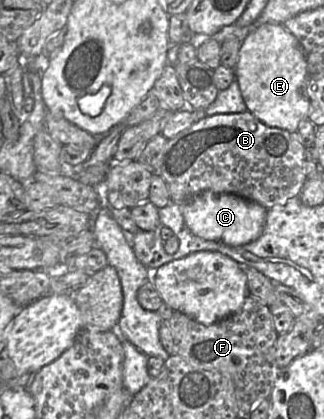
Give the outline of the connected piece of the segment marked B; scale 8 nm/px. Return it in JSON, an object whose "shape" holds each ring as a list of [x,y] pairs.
{"shape":[[[248,110],[242,113],[215,114],[200,119],[190,128],[180,132],[171,139],[168,139],[166,146],[164,147],[164,154],[161,159],[160,166],[158,167],[156,173],[158,173],[167,184],[170,200],[173,203],[184,203],[198,194],[209,191],[214,193],[239,195],[248,200],[255,201],[263,205],[266,209],[269,209],[274,205],[286,203],[292,197],[299,196],[299,193],[308,178],[305,171],[304,148],[305,147],[299,141],[299,134],[297,131],[290,132],[280,128],[267,126]]]}

